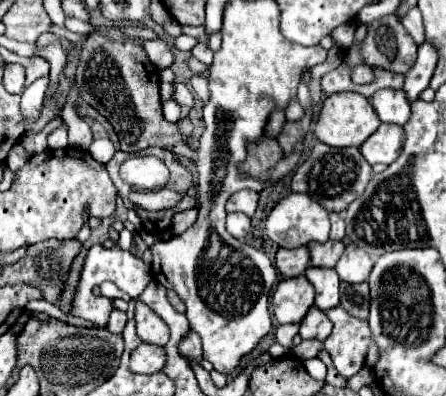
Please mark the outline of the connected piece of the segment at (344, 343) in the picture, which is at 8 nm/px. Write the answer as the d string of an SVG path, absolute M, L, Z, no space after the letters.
M341 306L327 310L327 316L333 322L333 332L325 340L325 350L339 374L351 378L363 368L367 358L367 348L371 344L369 322L353 318Z

